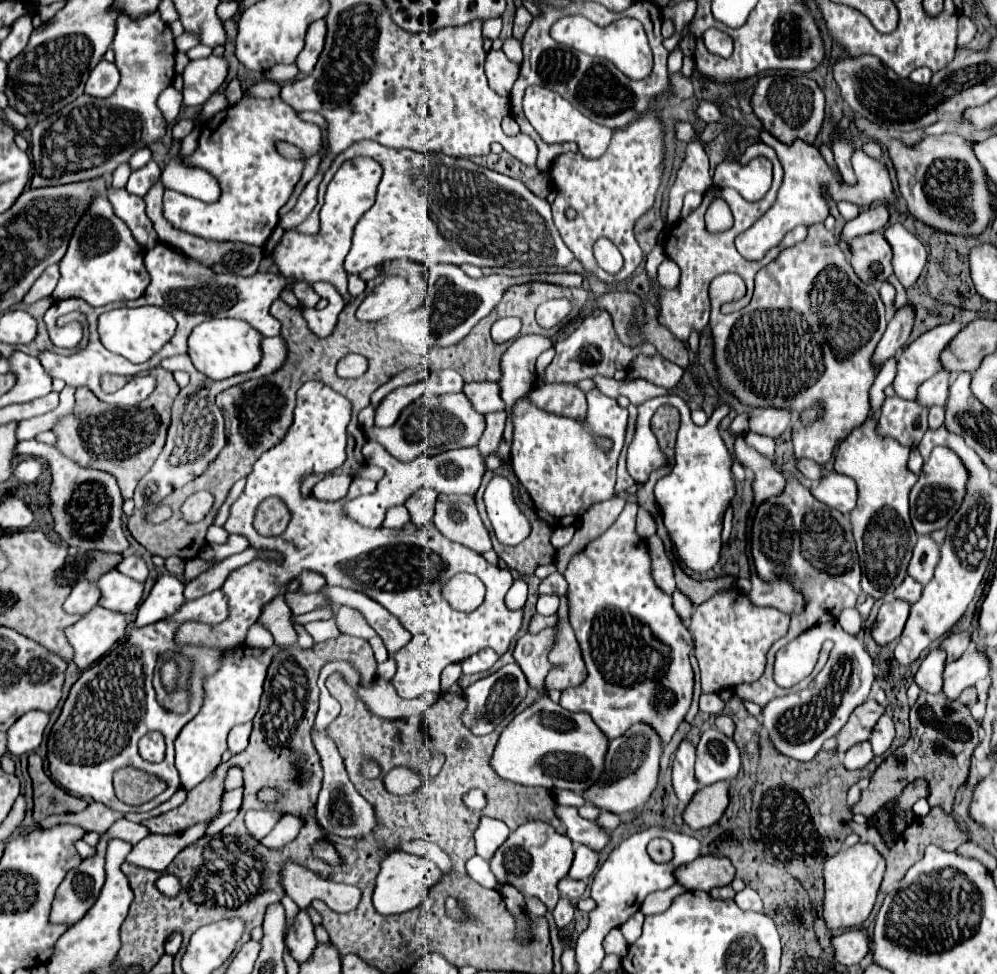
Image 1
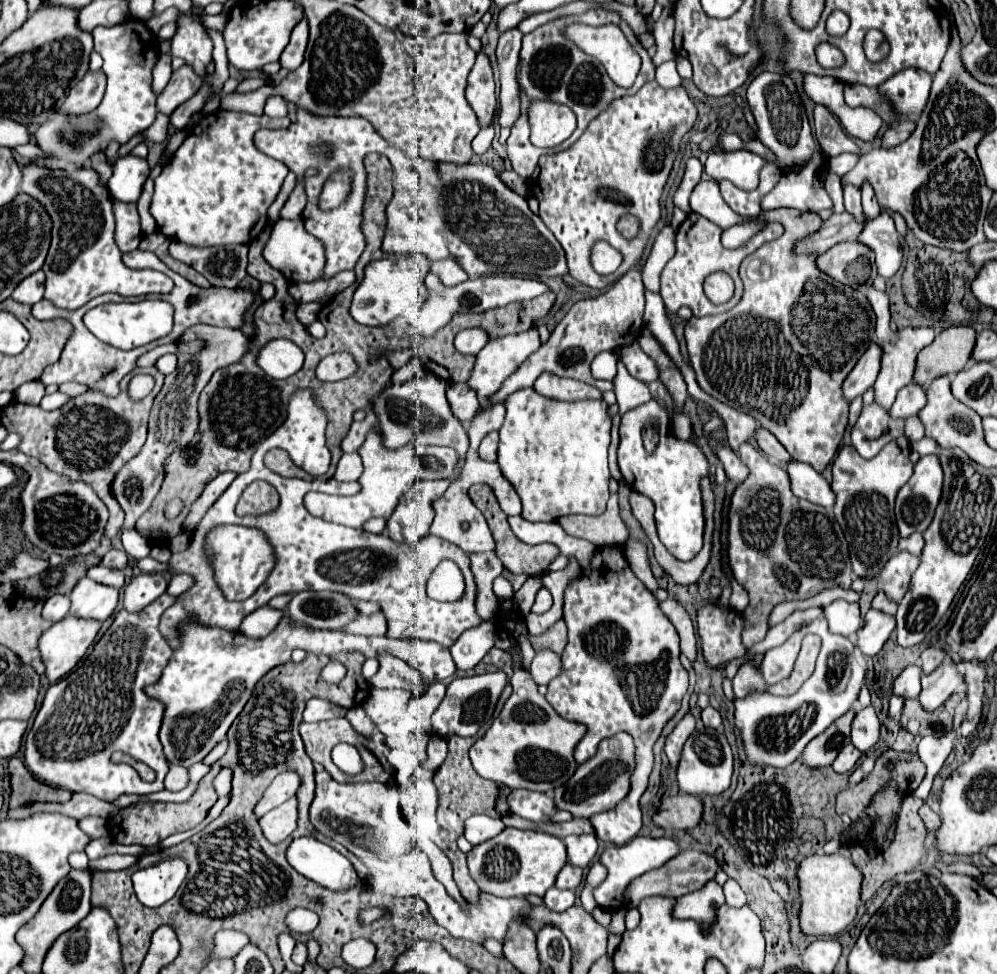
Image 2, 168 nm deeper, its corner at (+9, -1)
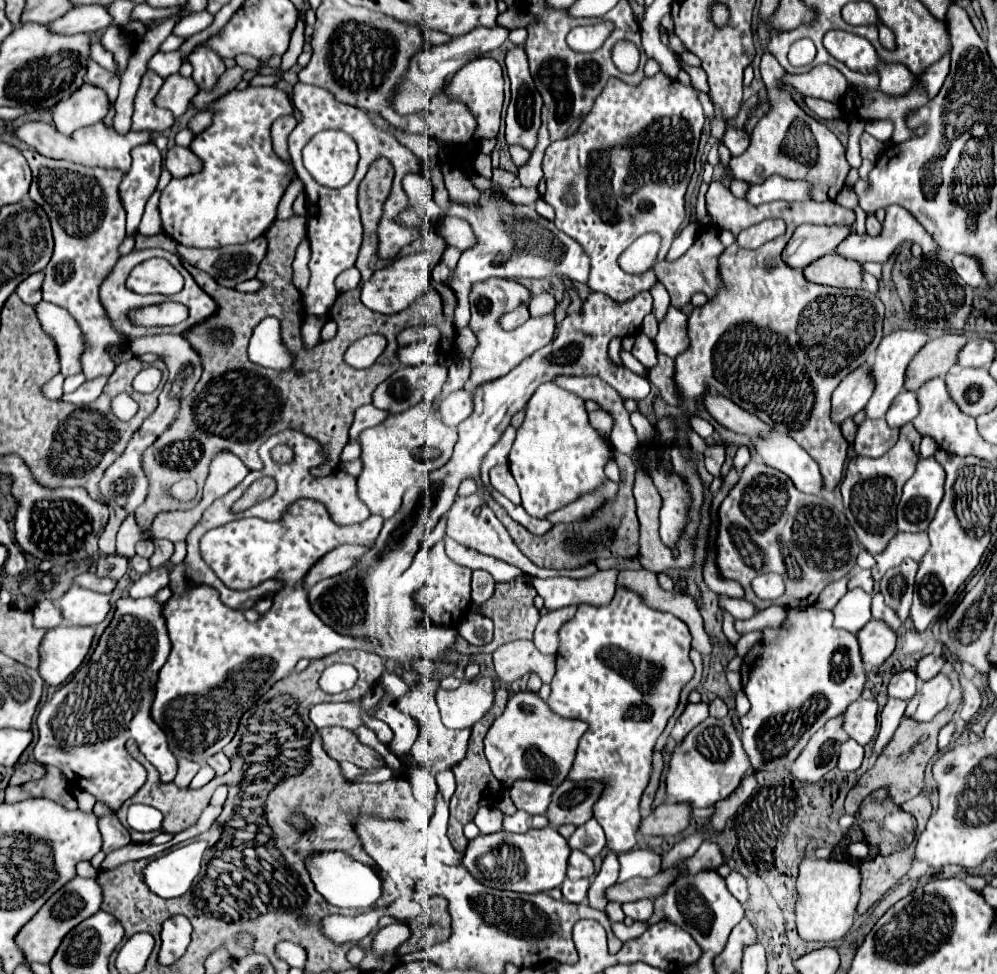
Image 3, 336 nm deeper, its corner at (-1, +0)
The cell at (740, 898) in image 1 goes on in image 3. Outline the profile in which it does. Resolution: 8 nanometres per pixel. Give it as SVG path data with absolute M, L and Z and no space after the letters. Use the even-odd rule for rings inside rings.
M731 872L731 874L725 878L725 882L727 882L729 892L731 892L741 904L749 898L749 892L747 892L747 880L745 880L739 872Z

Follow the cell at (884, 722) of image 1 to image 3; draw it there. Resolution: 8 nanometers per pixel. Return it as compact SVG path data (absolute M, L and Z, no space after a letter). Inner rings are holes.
M857 700L853 702L845 716L845 732L857 740L861 746L869 744L877 732L877 702L875 700Z

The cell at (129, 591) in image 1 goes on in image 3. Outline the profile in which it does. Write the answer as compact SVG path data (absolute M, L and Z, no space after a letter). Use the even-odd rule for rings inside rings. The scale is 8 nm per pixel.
M73 584L59 600L65 624L73 626L97 626L111 612L111 594L91 592Z

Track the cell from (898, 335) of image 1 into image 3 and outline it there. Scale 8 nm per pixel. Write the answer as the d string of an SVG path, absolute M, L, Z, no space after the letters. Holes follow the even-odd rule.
M863 364L855 368L833 392L833 420L841 424L847 416L855 416L861 408L865 408L873 390L875 376L871 376L871 366Z

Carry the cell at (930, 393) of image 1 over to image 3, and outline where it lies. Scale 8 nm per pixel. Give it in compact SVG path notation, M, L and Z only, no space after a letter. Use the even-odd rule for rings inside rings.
M903 390L895 398L895 404L891 404L891 410L887 412L885 420L889 426L903 426L911 422L917 414L919 414L919 402L915 400L915 392Z

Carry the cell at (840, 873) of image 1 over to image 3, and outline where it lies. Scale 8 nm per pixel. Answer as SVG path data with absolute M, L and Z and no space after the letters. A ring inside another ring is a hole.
M805 858L799 864L797 878L797 894L799 900L795 904L797 914L797 930L799 936L807 942L833 942L843 938L853 926L857 904L859 904L859 884L861 872L857 862L847 860L823 860L823 858Z

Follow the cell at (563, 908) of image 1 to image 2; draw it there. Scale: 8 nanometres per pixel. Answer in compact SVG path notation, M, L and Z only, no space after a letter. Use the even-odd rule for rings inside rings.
M551 887L545 893L545 905L553 911L565 911L575 903L575 893L573 891L561 891L557 887Z

